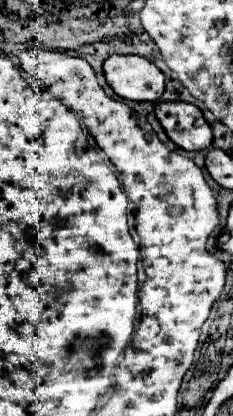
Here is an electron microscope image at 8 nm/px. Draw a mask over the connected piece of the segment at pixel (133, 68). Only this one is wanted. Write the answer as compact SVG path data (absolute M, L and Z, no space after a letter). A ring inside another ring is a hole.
M111 56L103 64L103 74L119 98L157 102L165 90L163 72L141 56Z

